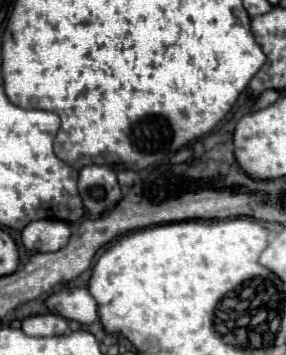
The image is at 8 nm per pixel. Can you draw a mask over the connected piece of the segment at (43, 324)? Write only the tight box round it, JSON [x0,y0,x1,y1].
[21,313,69,337]

